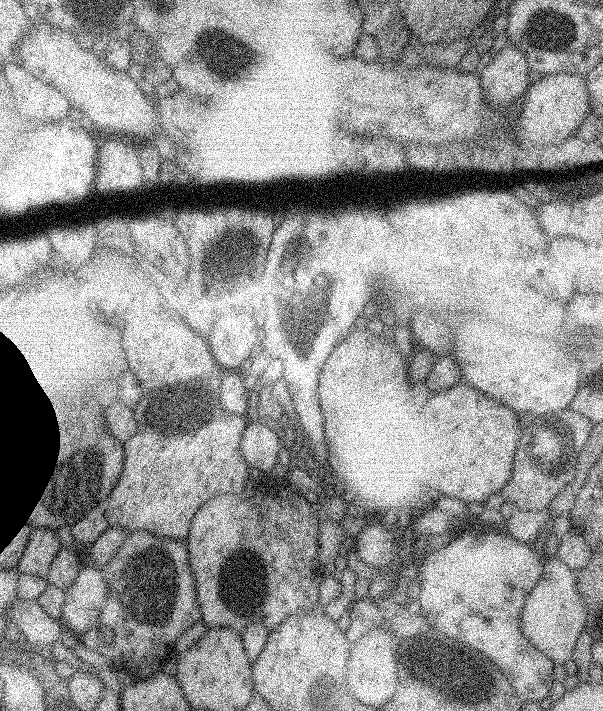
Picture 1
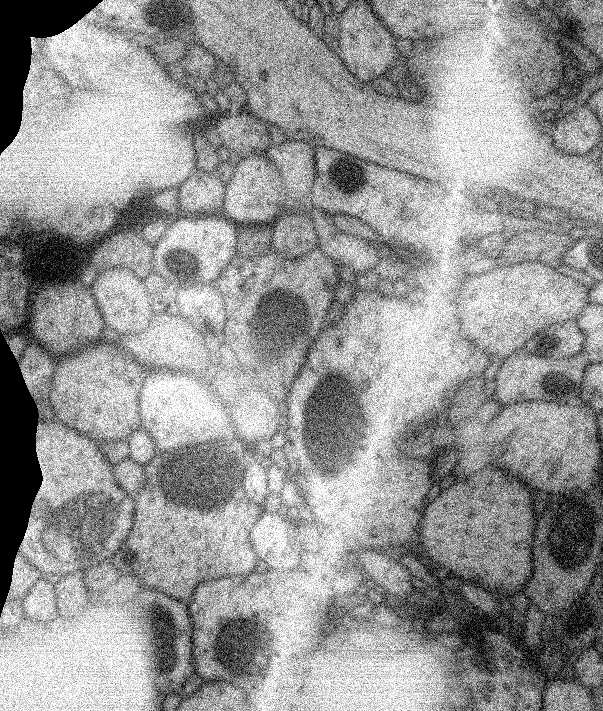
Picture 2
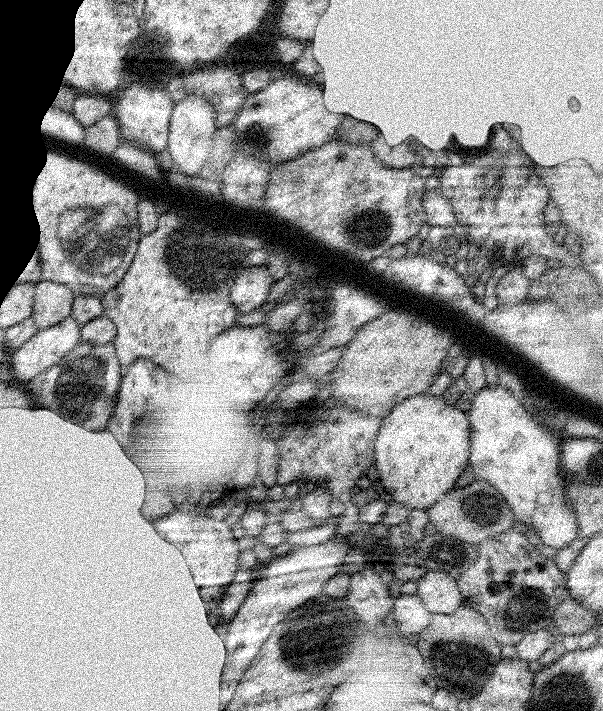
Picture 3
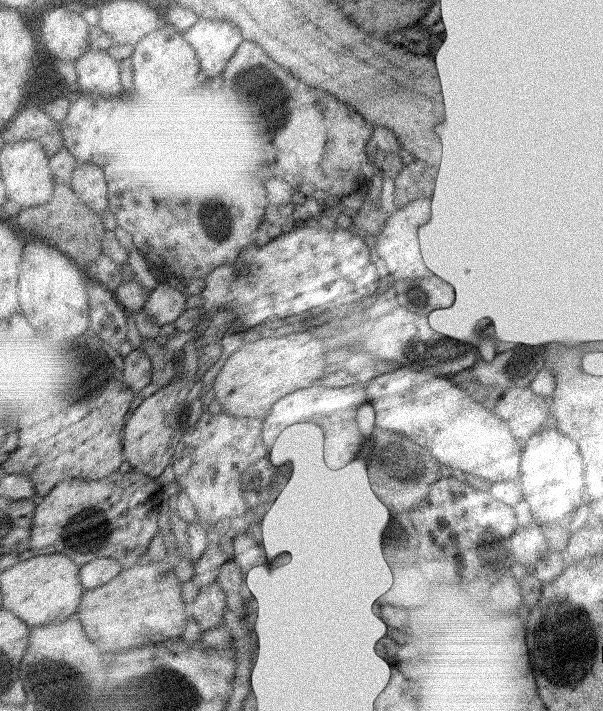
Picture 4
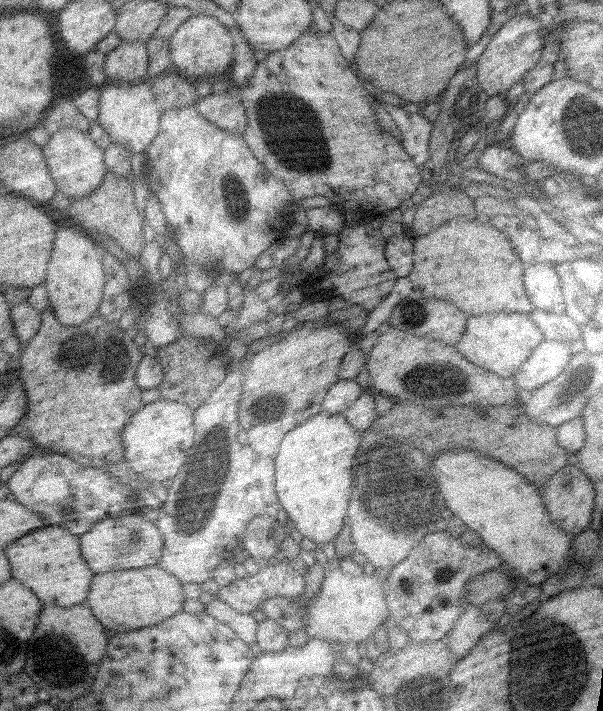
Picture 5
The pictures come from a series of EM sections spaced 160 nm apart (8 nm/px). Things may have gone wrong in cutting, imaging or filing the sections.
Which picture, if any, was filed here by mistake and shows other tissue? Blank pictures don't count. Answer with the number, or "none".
none

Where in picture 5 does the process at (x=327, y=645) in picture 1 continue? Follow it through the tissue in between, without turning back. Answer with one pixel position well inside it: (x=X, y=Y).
(x=123, y=600)

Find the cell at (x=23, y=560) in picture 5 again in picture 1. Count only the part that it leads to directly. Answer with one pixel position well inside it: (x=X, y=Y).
(x=217, y=677)

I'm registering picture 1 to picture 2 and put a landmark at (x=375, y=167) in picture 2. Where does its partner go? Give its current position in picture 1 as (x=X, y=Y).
(x=345, y=151)

